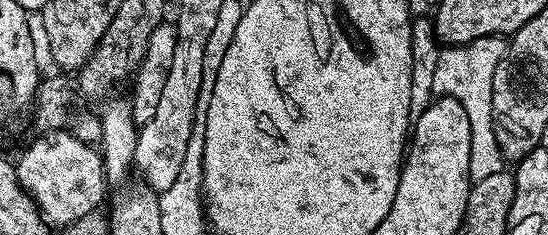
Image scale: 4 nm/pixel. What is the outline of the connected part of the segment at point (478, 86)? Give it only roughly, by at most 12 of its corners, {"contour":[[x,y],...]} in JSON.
{"contour":[[502,36],[444,48],[433,91],[465,107],[469,175],[504,172],[493,131]]}

